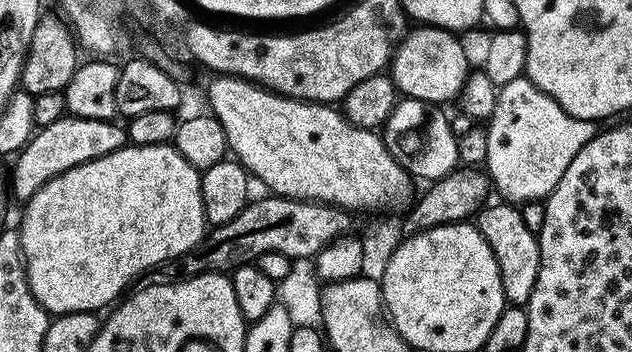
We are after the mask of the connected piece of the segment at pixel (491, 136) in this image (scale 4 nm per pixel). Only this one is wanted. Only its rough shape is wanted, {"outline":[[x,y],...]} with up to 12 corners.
{"outline":[[499,109],[484,167],[503,200],[545,200],[596,134],[566,111]]}

